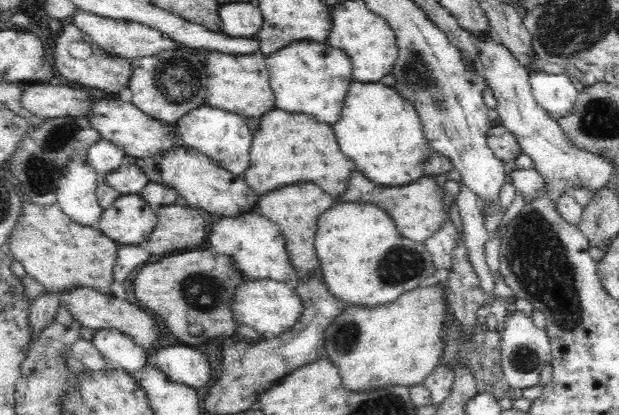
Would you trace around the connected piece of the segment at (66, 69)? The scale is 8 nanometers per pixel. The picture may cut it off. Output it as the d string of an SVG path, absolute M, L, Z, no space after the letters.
M64 23L56 27L54 42L52 43L54 64L57 67L60 75L68 80L87 85L88 87L96 87L104 92L115 93L121 89L128 87L132 75L131 60L127 60L117 55L109 54L108 51L97 46L92 42L92 57L82 61L82 59L74 59L70 53L68 53L68 43L74 43L74 41L89 41L86 35L82 34L80 30L73 27L72 23Z

